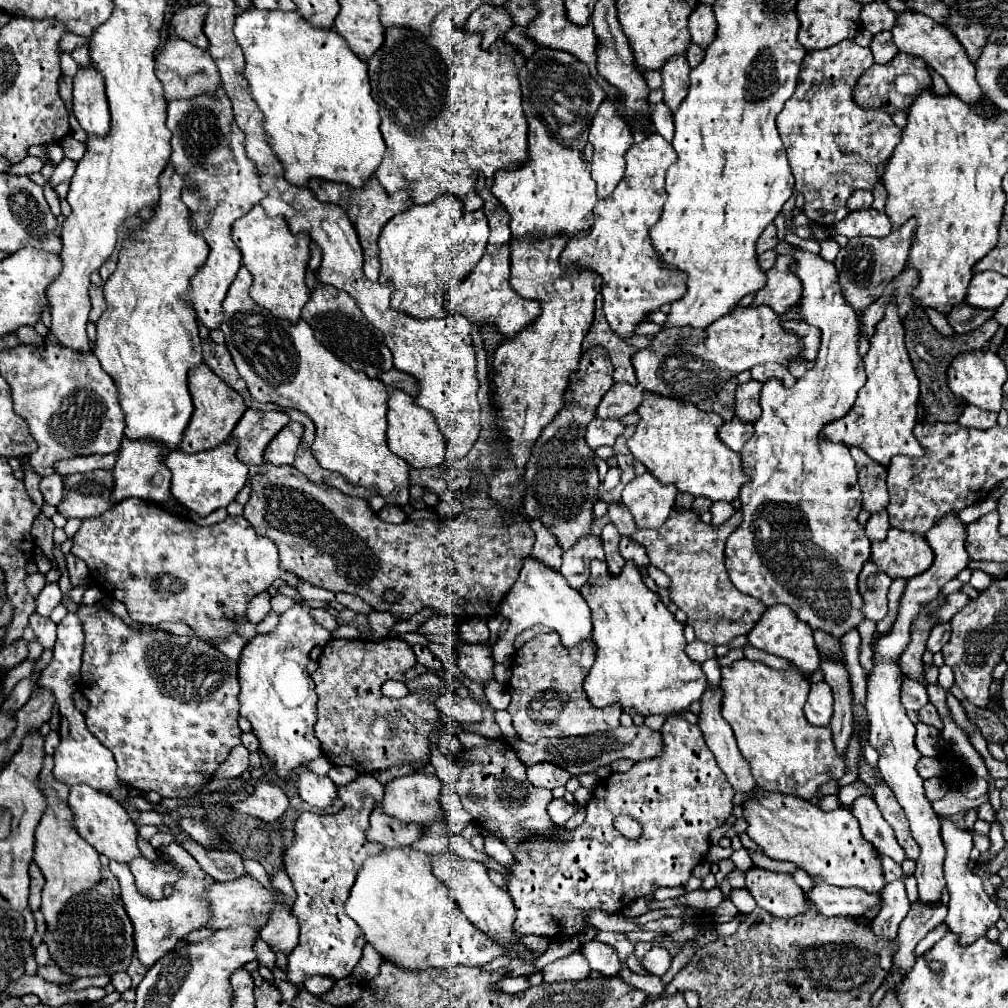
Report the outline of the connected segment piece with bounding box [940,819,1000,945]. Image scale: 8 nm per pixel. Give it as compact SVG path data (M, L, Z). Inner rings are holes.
M942 819L942 841L946 847L946 859L944 859L944 877L948 881L948 893L950 893L950 903L948 903L948 915L944 919L944 923L948 925L948 929L952 933L958 935L960 943L968 945L980 937L986 935L986 931L1000 919L1000 909L996 905L996 901L992 901L988 897L988 893L984 891L982 879L978 875L974 875L968 869L968 859L970 859L970 851L972 851L972 835L970 831L956 827L950 819Z

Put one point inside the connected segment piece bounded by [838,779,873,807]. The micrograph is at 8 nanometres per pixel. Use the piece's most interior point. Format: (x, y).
(847, 794)

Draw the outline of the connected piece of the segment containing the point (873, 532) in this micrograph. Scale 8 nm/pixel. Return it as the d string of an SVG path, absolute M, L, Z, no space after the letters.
M886 509L870 515L870 519L866 523L866 535L870 541L884 541L888 529L890 529L890 523L888 523L888 511Z

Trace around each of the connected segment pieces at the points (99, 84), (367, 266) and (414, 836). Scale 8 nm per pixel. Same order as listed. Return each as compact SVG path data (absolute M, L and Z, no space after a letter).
M78 67L74 75L74 115L86 133L106 135L110 131L104 79L96 67Z
M372 175L370 181L362 187L362 189L350 189L348 185L342 183L334 183L334 181L324 181L324 179L310 179L310 191L314 193L314 197L322 203L334 203L338 207L342 207L348 215L348 219L352 221L358 239L362 243L364 249L364 277L368 281L378 281L378 273L380 273L380 263L378 263L378 235L382 231L382 227L398 213L402 213L404 209L408 209L412 205L410 193L408 191L398 191L396 195L388 195L384 191L384 187L376 181L376 177Z
M376 807L374 813L370 815L370 829L366 833L368 833L368 841L380 843L384 849L394 849L418 841L420 825L400 823L398 819L388 817L386 813L382 813L380 807Z

